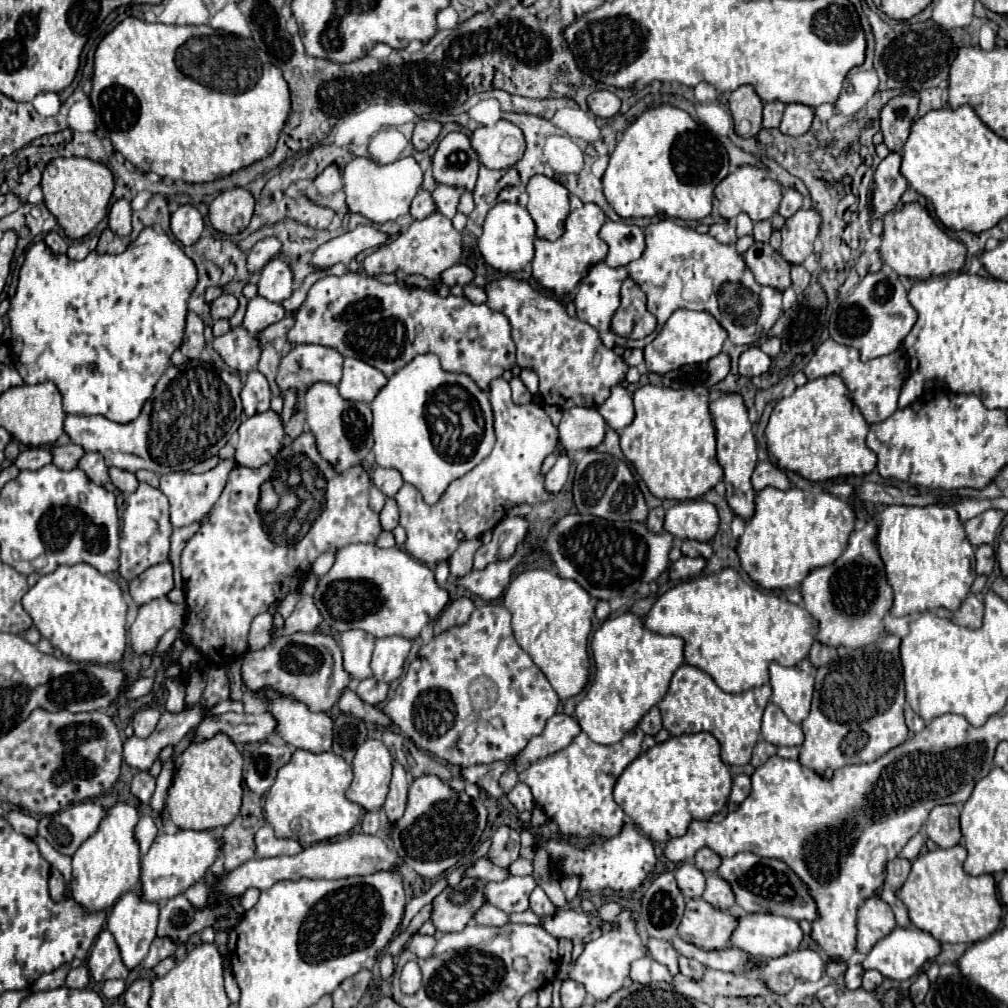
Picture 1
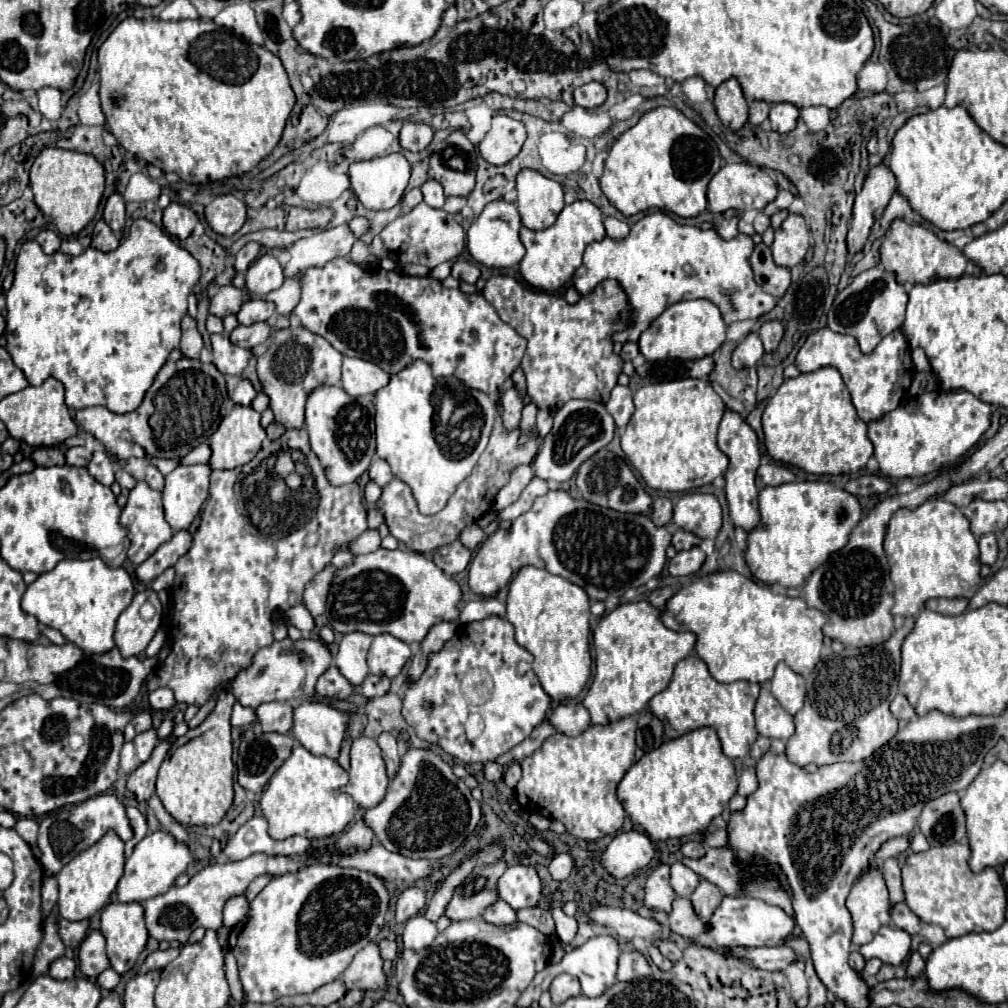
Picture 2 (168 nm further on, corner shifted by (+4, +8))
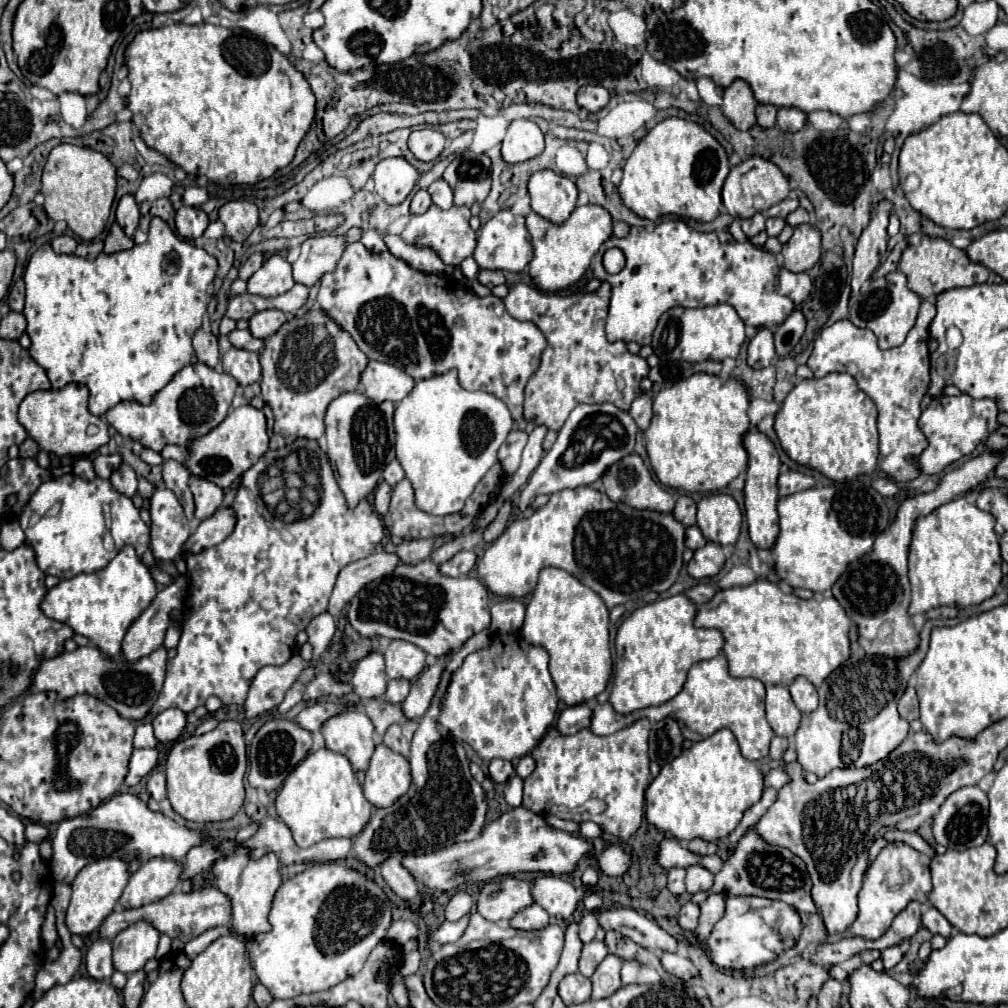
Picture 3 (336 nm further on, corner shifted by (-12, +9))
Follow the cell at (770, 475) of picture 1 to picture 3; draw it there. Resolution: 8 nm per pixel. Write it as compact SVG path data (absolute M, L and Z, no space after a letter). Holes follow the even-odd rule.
M788 471L784 475L780 475L778 479L778 489L780 489L780 497L804 491L804 489L812 489L816 485L816 481L810 475L798 473L798 471Z

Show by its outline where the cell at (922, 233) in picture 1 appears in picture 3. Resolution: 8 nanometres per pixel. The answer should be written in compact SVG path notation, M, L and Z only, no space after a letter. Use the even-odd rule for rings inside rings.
M922 237L922 243L918 247L906 247L900 259L900 271L908 277L908 289L914 291L920 299L936 297L954 287L966 287L988 281L988 269L984 265L970 261L962 249L956 249L950 241L944 241L940 237Z

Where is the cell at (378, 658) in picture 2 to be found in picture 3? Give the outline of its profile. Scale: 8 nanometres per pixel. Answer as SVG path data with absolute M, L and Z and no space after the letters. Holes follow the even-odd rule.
M392 641L384 659L388 679L416 679L426 667L426 653L408 641Z

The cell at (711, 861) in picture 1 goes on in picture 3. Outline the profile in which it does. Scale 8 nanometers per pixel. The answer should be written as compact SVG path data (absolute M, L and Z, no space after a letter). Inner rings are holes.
M692 839L688 843L688 849L696 855L714 855L716 853L716 845L714 843L708 843L704 839Z

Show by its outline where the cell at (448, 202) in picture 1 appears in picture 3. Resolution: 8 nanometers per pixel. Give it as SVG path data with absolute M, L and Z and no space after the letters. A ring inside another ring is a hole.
M438 179L438 181L434 181L430 187L428 187L428 193L432 195L432 201L434 201L434 205L438 205L438 207L442 207L442 209L450 209L454 203L452 203L452 189L450 189L450 185L444 181L444 179Z

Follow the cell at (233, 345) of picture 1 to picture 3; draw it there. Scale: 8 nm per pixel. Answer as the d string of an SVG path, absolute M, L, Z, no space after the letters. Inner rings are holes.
M230 347L222 355L222 367L224 367L224 373L232 375L238 381L238 385L242 385L242 387L260 381L260 375L262 375L260 363L258 363L258 353L236 349L236 347Z

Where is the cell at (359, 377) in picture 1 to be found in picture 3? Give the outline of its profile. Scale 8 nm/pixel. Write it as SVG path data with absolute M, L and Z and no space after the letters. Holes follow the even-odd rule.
M370 361L366 371L362 373L362 391L368 395L372 401L382 403L382 401L402 401L414 387L414 379L404 373L402 369L380 363L380 361Z

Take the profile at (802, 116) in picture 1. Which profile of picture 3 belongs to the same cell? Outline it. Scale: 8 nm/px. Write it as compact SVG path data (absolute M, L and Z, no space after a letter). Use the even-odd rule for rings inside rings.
M778 109L778 115L776 115L776 125L782 129L782 131L800 131L806 123L806 113L802 113L800 109Z

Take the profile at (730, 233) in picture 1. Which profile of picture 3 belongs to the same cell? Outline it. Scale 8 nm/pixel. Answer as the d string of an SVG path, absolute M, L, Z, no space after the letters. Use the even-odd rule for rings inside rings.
M756 213L754 217L742 221L742 231L748 235L748 239L752 239L754 235L758 235L758 233L764 231L764 223L766 223L764 215L762 213Z

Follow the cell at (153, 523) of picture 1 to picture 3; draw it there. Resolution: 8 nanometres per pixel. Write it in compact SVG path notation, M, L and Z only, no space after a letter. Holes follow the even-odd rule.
M156 487L150 499L152 517L152 553L158 561L172 561L180 555L182 545L190 537L190 527L176 495L166 487Z

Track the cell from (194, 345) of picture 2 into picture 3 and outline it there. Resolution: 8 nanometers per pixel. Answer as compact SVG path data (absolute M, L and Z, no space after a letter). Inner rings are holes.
M198 329L198 331L194 333L192 345L194 345L196 357L198 357L200 363L204 363L204 365L208 365L208 367L216 367L216 365L218 365L218 361L220 361L218 339L216 339L210 331Z

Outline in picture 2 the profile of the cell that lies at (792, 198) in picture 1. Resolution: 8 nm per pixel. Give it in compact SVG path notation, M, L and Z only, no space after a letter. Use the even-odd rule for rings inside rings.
M780 190L778 196L776 196L776 200L770 202L770 204L764 208L764 214L772 216L772 214L778 212L778 210L786 210L786 208L792 204L792 200L794 200L794 194L792 194L790 190Z

